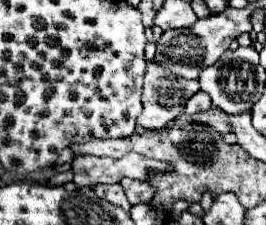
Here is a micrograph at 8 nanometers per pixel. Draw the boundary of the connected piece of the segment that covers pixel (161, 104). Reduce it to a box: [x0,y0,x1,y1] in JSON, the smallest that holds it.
[138,61,200,129]

